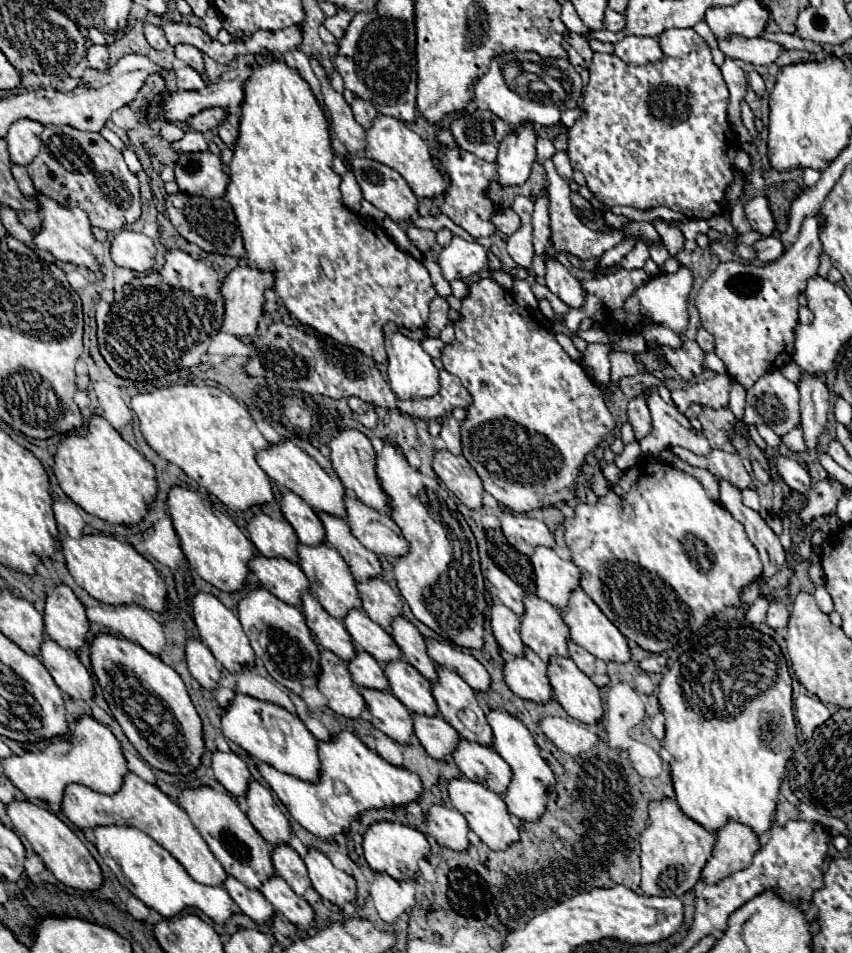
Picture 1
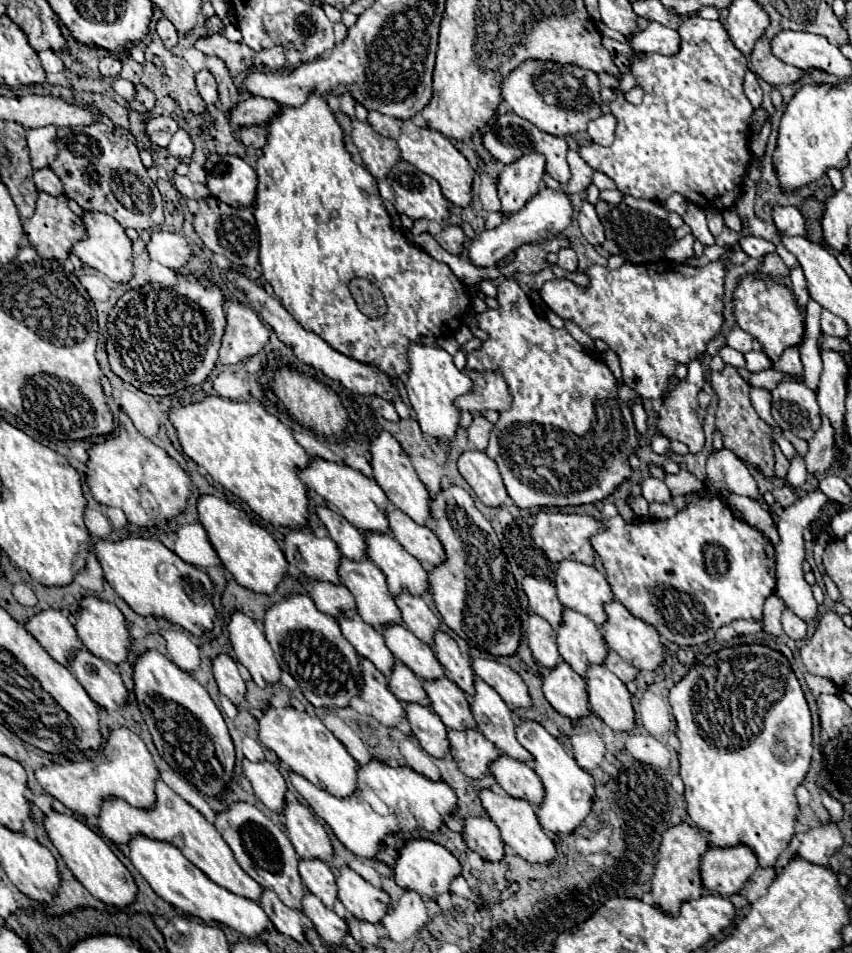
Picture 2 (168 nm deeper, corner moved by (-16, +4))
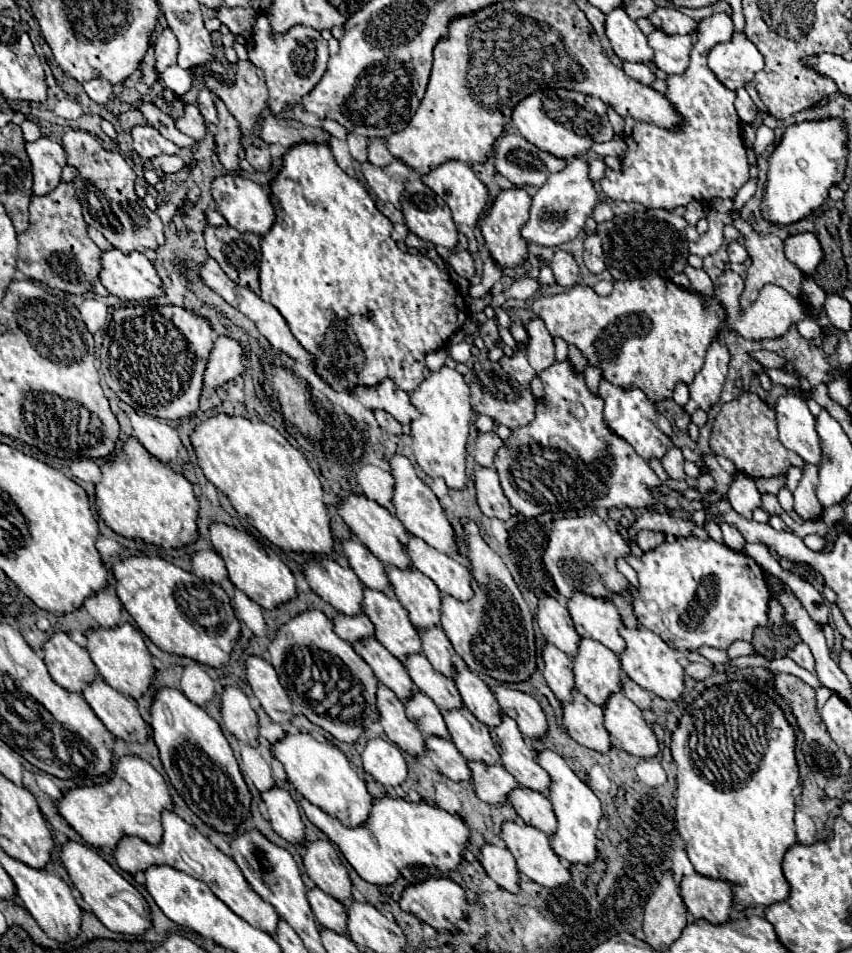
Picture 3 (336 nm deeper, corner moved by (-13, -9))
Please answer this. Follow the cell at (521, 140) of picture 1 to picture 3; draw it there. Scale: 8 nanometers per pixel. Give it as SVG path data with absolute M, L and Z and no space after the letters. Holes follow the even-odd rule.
M513 187L513 189L499 193L499 197L491 205L487 217L481 221L485 247L491 255L491 259L503 269L505 267L521 267L529 257L529 243L521 235L521 227L529 219L529 207L531 207L531 197L529 197L527 189L525 187Z

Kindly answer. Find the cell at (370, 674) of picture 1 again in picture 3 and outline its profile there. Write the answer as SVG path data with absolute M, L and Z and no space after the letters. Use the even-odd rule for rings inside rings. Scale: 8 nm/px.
M415 691L413 697L409 701L405 701L405 711L407 711L407 717L417 725L417 729L425 737L435 735L435 737L449 739L449 731L445 727L439 707L425 693Z

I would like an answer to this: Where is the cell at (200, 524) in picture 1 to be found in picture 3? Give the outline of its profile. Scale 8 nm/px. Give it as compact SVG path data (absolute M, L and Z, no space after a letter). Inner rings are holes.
M213 523L211 525L211 543L213 543L215 551L223 557L233 585L239 591L243 591L249 599L259 603L263 609L275 609L277 605L287 603L297 597L295 577L293 577L291 569L279 557L273 557L263 545L259 545L245 531L227 527L223 523Z

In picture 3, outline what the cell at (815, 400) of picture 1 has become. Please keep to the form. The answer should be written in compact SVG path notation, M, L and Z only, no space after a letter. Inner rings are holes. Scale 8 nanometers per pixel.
M805 465L803 479L801 479L799 487L793 493L793 497L795 497L795 513L803 521L817 521L823 515L821 507L817 507L817 495L815 495L817 471L819 469L815 465Z

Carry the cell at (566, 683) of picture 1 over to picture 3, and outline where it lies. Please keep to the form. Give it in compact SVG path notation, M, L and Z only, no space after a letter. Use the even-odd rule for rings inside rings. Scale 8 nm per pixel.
M623 693L611 695L605 705L605 729L615 743L635 757L657 757L659 741L651 723L645 721L643 711Z

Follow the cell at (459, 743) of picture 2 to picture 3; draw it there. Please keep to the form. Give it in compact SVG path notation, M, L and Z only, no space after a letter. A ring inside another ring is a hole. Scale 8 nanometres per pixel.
M469 763L473 773L473 787L481 801L501 807L507 801L509 791L517 789L515 777L503 765L485 765L485 763Z

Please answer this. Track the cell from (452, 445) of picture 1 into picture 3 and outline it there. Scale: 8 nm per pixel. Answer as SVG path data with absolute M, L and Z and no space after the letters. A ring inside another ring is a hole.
M479 433L475 441L475 461L481 467L493 467L493 459L501 447L503 441L497 433Z

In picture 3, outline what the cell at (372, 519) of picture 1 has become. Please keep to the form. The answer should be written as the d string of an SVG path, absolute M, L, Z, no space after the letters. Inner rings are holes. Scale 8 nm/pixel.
M419 537L409 539L407 553L413 561L413 567L427 575L439 587L441 593L447 593L459 601L469 601L473 597L473 575L465 565L457 563L435 547L429 547Z

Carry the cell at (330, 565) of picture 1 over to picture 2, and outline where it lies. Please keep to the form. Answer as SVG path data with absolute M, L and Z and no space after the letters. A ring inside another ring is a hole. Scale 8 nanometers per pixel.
M340 558L338 564L338 576L342 580L342 584L352 592L354 600L356 600L356 612L360 614L360 618L364 622L368 622L370 626L374 626L376 630L384 630L388 624L396 624L402 622L400 618L400 610L394 602L394 596L388 592L386 586L386 578L382 574L382 570L368 558L356 562L356 560L348 560L348 558Z

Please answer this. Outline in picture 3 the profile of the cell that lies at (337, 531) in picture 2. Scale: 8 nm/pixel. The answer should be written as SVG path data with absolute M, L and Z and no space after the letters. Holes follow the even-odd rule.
M349 539L349 541L343 541L343 549L349 559L351 569L367 587L391 593L393 587L389 587L389 579L385 575L385 565L363 543Z

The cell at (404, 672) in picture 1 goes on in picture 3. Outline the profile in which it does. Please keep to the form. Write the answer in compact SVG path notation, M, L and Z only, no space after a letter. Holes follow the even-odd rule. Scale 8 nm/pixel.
M461 707L455 711L443 711L443 719L451 733L451 741L467 761L479 761L485 765L499 765L501 757L489 735L489 727L477 721L477 717Z

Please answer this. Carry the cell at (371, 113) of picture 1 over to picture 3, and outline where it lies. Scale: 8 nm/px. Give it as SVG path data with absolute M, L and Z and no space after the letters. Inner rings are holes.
M371 139L371 141L369 141L369 163L373 163L375 167L385 167L385 165L389 165L393 159L395 159L395 157L387 151L383 139Z

